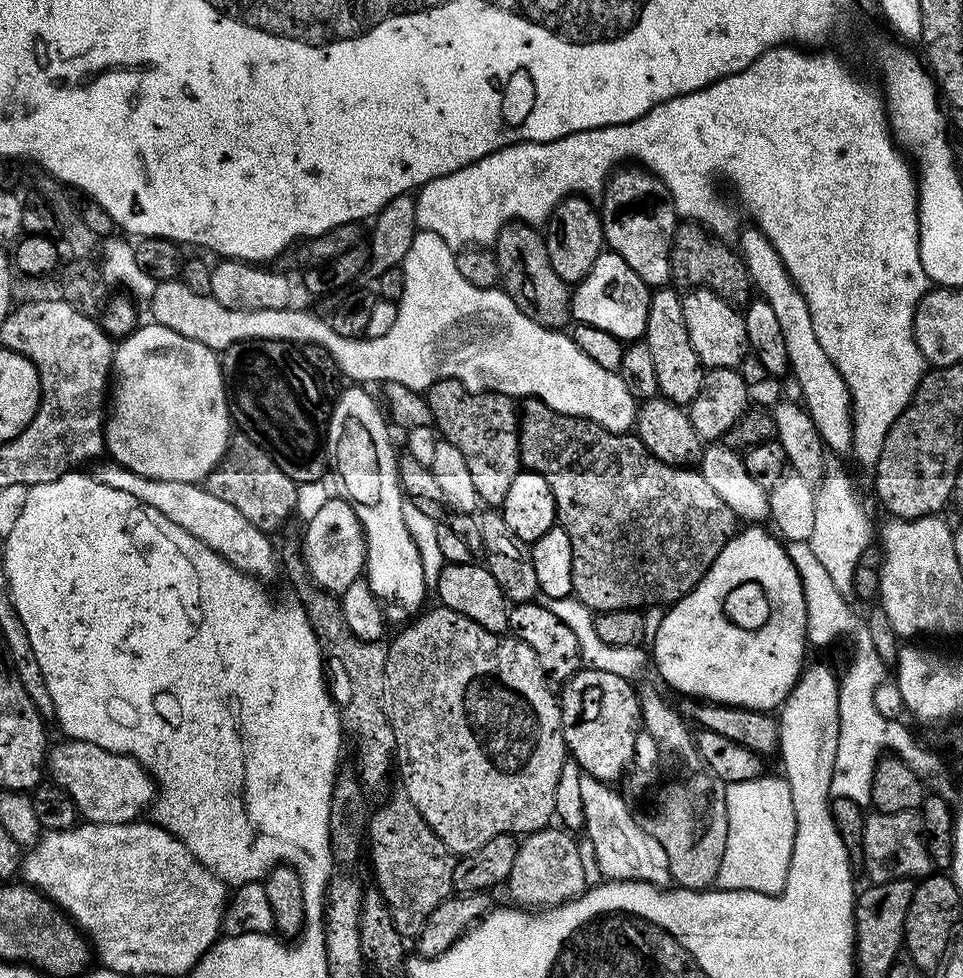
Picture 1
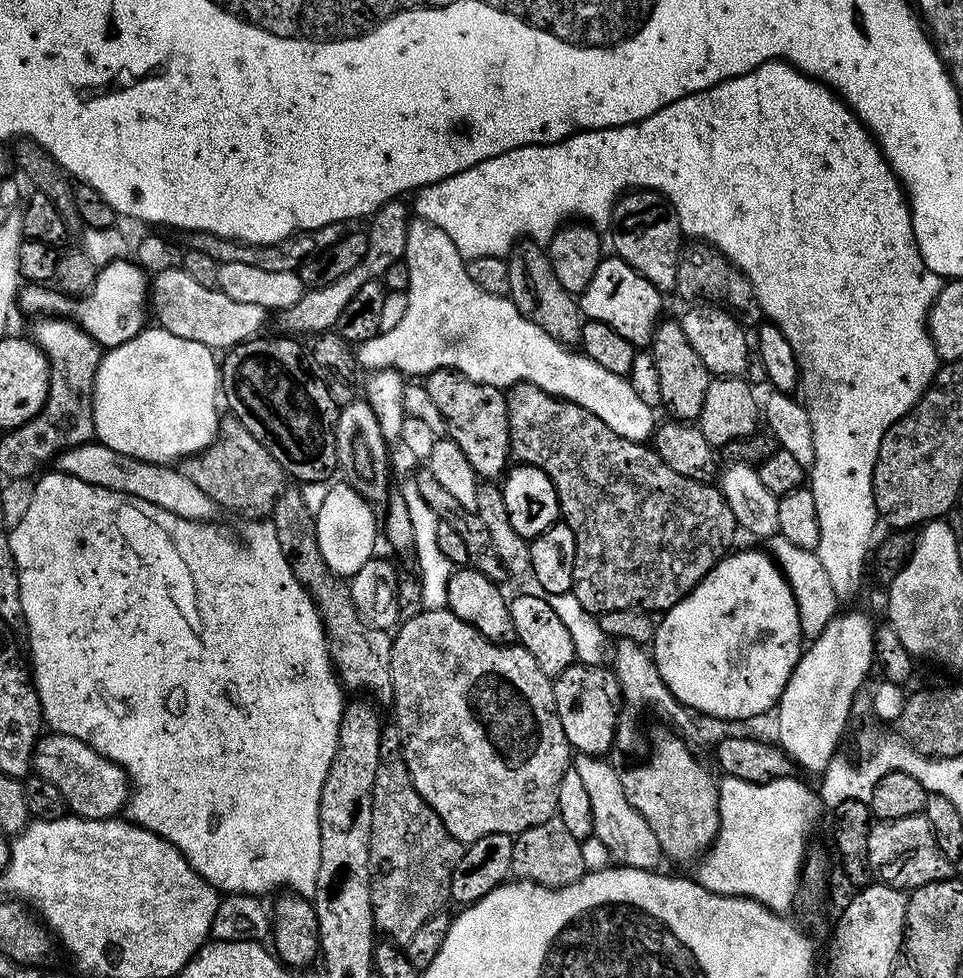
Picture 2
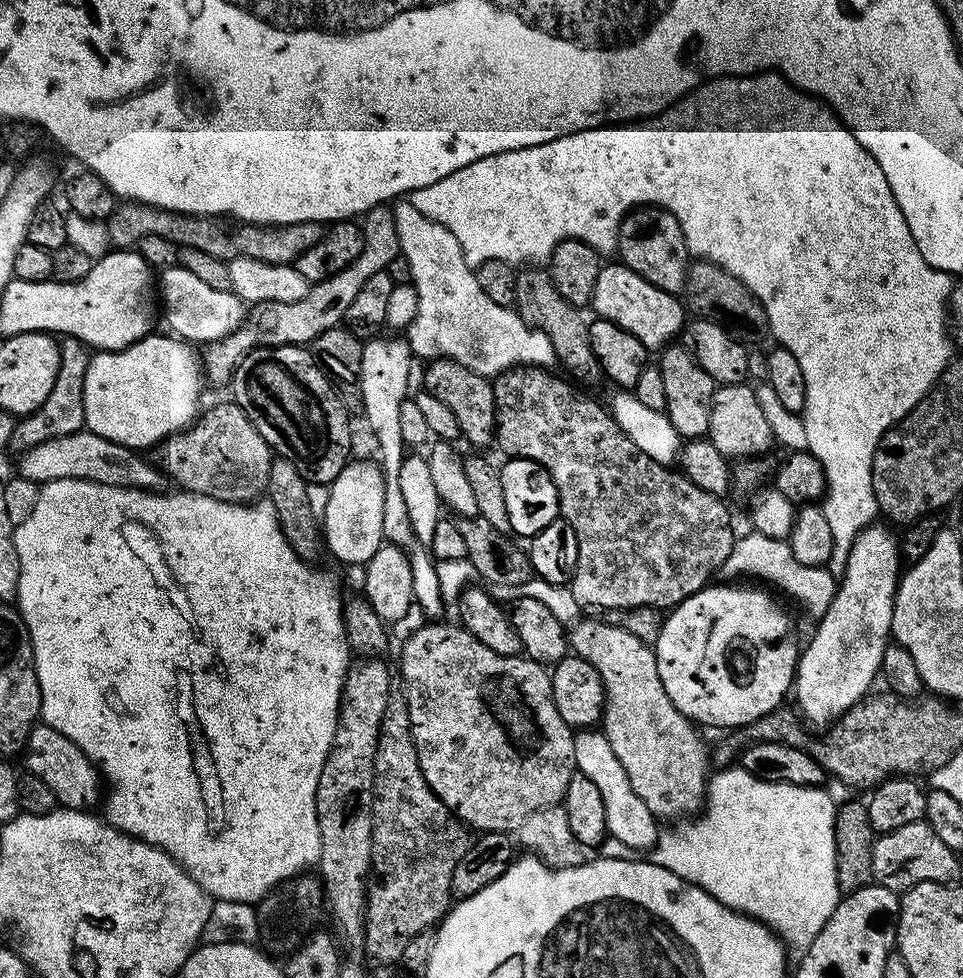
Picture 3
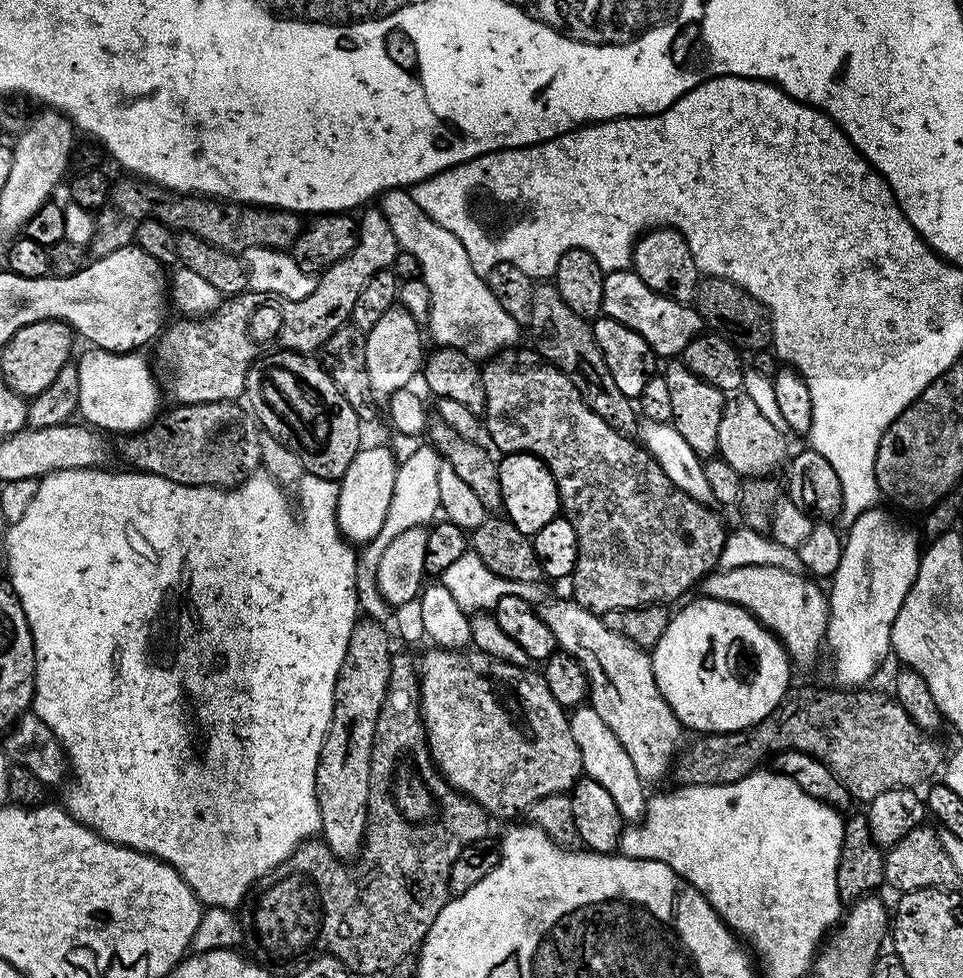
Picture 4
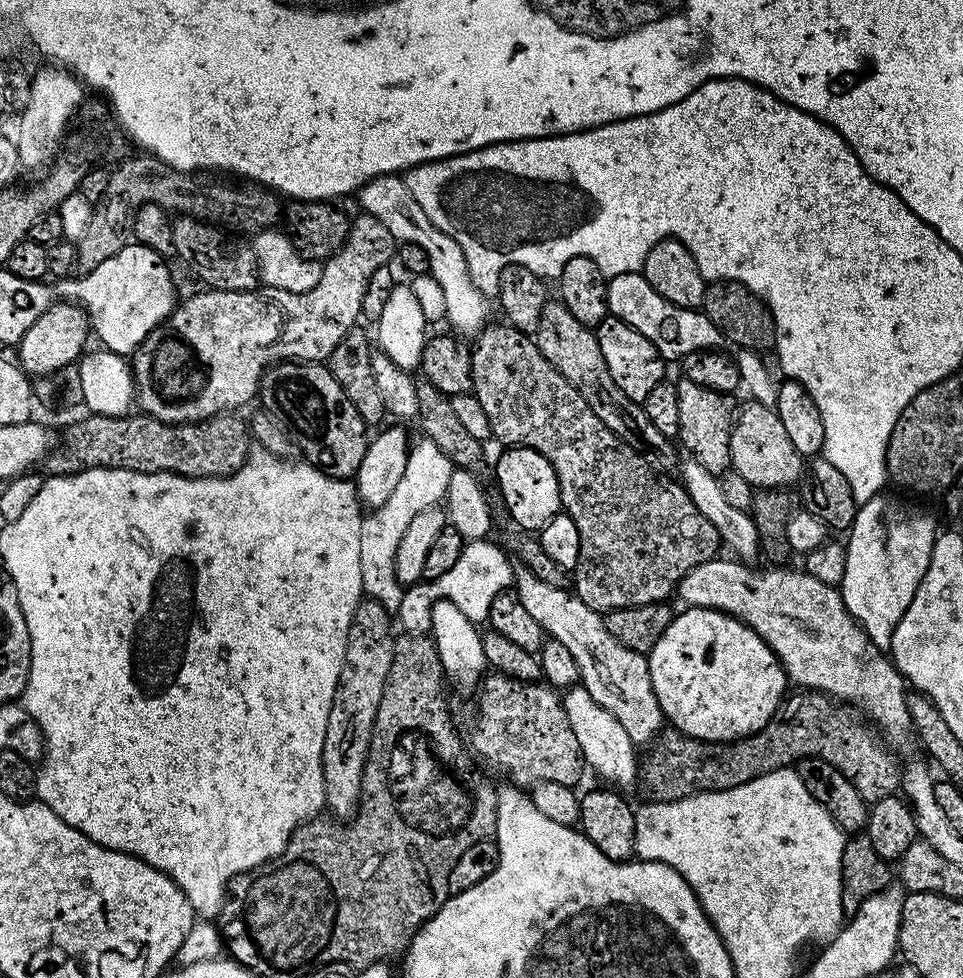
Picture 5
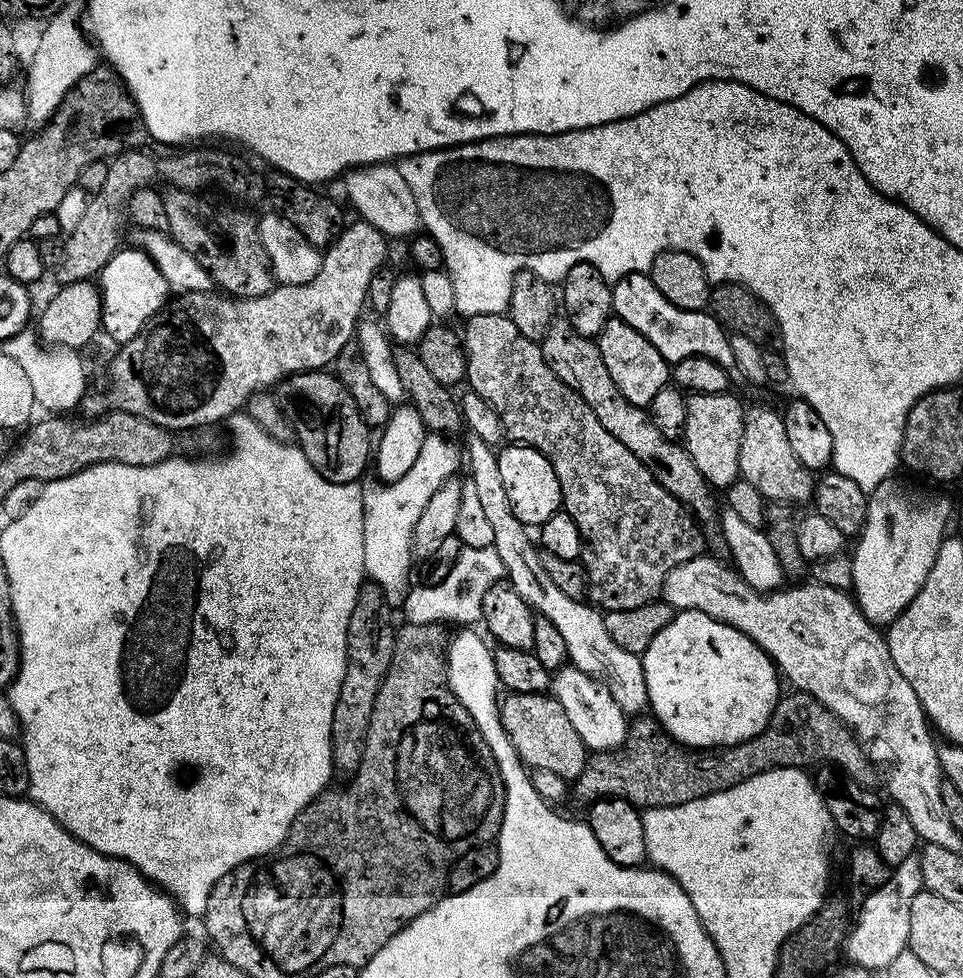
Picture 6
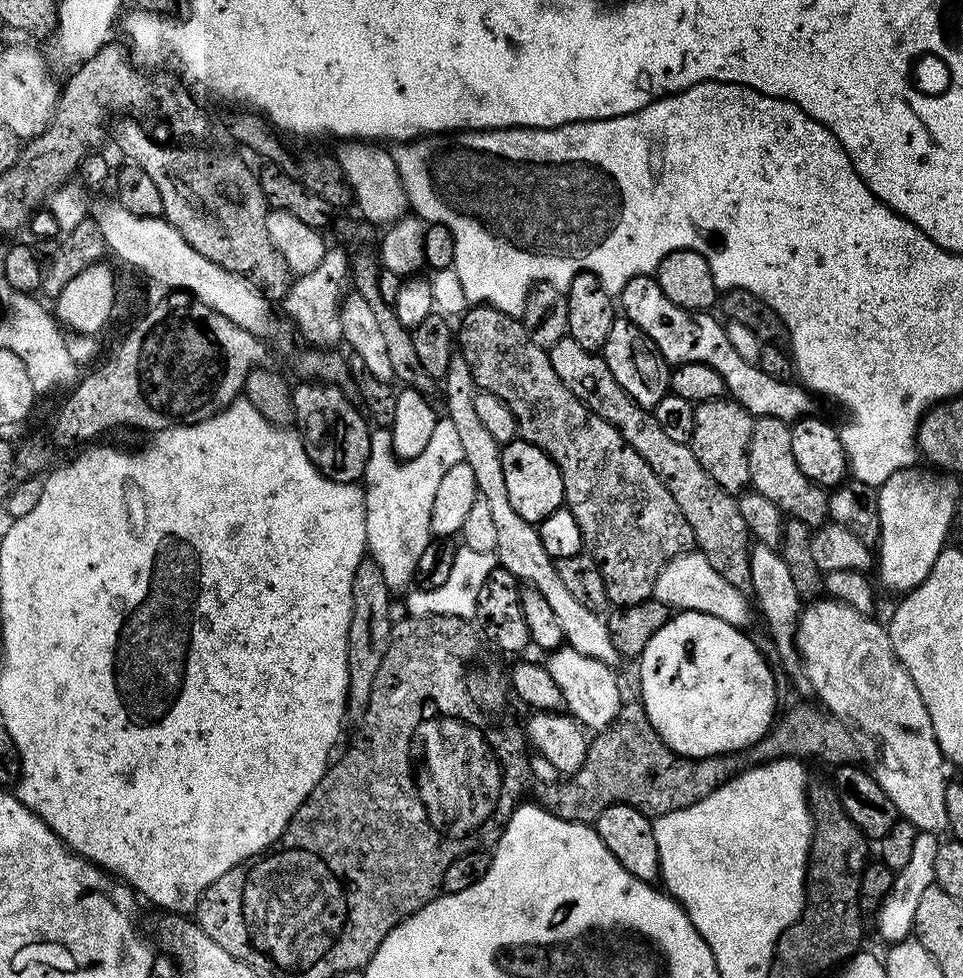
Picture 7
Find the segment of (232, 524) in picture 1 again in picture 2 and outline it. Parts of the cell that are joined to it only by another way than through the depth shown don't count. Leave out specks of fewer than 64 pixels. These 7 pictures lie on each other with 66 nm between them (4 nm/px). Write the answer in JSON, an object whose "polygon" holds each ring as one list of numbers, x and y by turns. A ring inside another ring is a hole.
{"polygon":[[99,442,68,448,56,457,54,468,55,471,78,478,82,482,90,482,90,486,102,486,123,496,133,496,142,502,162,506,162,510,170,510,187,520,208,522,218,512,216,503,206,498,206,494,202,494,202,490,198,490,198,486,194,486,194,482,190,482,190,478,186,478,186,474,179,467,130,458]]}

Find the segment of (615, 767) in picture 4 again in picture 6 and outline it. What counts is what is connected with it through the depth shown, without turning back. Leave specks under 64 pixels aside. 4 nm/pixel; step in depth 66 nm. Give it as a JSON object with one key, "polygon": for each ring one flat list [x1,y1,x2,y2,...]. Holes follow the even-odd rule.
{"polygon":[[565,666,559,669,551,677,550,692,562,706,562,710,566,710,566,718,570,718,574,730,578,730,578,738,582,738,584,745,593,753,619,749,627,740,630,731,629,717,620,709,618,702,614,702,607,687,587,676,581,668]]}

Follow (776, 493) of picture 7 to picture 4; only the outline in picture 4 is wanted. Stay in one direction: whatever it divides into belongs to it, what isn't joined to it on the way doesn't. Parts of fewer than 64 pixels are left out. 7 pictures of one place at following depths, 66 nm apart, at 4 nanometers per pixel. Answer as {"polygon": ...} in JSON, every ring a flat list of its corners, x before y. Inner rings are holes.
{"polygon":[[732,394,725,399,722,422,718,425,716,450,719,459,730,462,730,466,734,466,734,470,738,470,741,478,772,476,775,468,780,463,783,465,790,456,784,436,785,433,778,426,772,425,758,411,758,405,750,397,743,394]]}

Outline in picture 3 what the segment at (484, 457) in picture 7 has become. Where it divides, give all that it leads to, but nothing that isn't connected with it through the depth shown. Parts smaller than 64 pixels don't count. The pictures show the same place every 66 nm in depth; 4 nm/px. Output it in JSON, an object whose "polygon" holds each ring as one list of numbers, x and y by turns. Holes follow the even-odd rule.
{"polygon":[[588,620,585,624,577,623,570,632,570,644,575,655,588,660,604,683,604,714,602,731,610,742,610,750,618,754,618,762,622,762,622,770,626,770,626,778,630,778,630,786,642,802,652,811,653,816,675,821,677,818,688,818,701,811,706,799,708,781,710,779,710,748,697,725,683,716,670,702,670,694,666,694,666,686,662,686,662,678,658,678,658,662,656,653,649,645,642,643,634,634,626,634,618,626,596,620]]}

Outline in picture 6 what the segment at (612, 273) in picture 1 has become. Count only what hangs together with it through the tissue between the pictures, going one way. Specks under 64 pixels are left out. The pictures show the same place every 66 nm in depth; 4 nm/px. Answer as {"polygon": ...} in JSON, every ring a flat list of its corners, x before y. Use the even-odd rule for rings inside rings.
{"polygon":[[632,272,612,284,612,310,619,319,624,320,638,334,650,338,650,342,670,362,687,356,705,356,718,362,724,368,735,369,734,350,730,350,730,336,716,317,707,311,691,312,674,306,654,286,651,275]]}

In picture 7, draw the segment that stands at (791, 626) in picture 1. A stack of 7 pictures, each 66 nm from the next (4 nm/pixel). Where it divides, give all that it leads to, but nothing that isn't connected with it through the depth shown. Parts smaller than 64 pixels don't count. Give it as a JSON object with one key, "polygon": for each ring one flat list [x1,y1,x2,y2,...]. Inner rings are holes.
{"polygon":[[677,611,666,626,646,642,646,650,638,657,638,699,644,705,650,726,658,730,662,742,679,756,691,756,697,760,707,756,740,754,758,743,772,727,777,715,776,680,748,634,710,614]]}

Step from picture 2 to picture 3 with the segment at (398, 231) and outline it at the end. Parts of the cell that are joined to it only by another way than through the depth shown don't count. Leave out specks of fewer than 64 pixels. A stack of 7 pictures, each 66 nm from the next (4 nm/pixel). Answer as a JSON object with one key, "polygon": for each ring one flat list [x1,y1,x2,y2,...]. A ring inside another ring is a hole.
{"polygon":[[377,206,372,208,363,217,362,227,364,229,364,249,362,254,346,270,326,278,322,282,311,285,306,294,298,302,262,302,251,305,246,319,239,328,220,340,211,341,208,348,202,352,202,364,206,369,206,376,216,384,227,385,231,381,238,362,247,352,259,346,262,348,273,348,283,344,298,344,301,346,311,345,322,330,330,330,337,327,343,321,350,302,358,295,358,290,366,283,366,278,373,274,385,271,394,262,394,258,400,255,400,243,398,242,398,230,394,226,394,214,391,207]]}

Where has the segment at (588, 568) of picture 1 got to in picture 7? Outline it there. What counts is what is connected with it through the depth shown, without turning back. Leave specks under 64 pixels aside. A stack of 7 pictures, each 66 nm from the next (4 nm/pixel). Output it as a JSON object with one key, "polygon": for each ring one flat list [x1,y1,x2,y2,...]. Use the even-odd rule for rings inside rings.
{"polygon":[[477,304,469,307,467,311,459,317,458,323,460,323,460,328,458,324,458,352,459,355,466,358,466,366,470,366,470,374,474,378,477,389,502,398,502,402,508,404,516,419,516,431,519,439,530,442,534,446,538,446,560,468,562,486,564,487,564,504,572,511,574,518,578,522,578,526,582,530,582,538,584,539,584,547,587,555,593,556,597,563,600,564,602,582,606,586,609,605,625,608,631,604,637,604,638,602,649,599,654,590,656,575,662,570,662,566,666,566,675,556,681,556,684,552,693,551,696,543,694,530,690,530,690,522,686,522,686,514,682,514,678,502,674,502,674,494,670,494,670,490,666,490,666,486,662,486,662,482,656,477,654,470,650,470,648,463,629,446,622,438,622,434,619,430,610,422,598,418,598,414,591,412,591,410,564,385,562,378,558,378,558,374,554,374,554,366,550,366,550,358,548,357,547,351,538,346,534,346,534,342,530,342,530,334,526,334,523,323,521,323,517,317,506,314,497,308,491,308,489,304]]}

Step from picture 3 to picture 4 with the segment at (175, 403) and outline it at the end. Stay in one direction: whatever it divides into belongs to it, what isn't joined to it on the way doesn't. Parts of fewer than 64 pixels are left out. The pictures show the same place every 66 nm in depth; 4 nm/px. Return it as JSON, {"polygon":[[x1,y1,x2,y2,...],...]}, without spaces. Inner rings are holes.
{"polygon":[[95,346,87,350,89,352,82,353,80,360,75,361,78,370,78,412,83,423,115,434,138,432,153,423,160,408,160,396,162,400,153,365,151,368,135,351,107,352,105,348]]}

